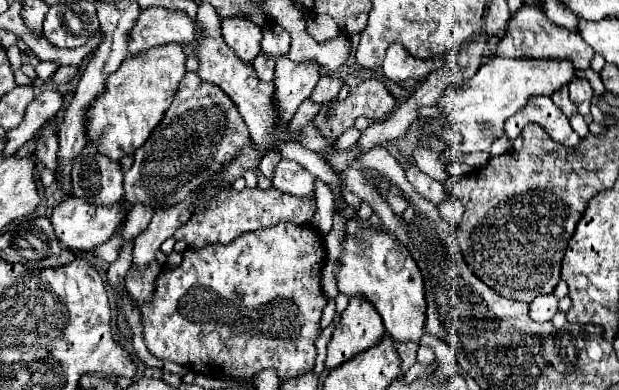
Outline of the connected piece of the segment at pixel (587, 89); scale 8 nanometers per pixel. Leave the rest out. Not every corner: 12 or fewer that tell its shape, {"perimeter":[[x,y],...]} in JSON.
{"perimeter":[[574,78],[569,97],[576,106],[592,100],[594,90],[586,78]]}

